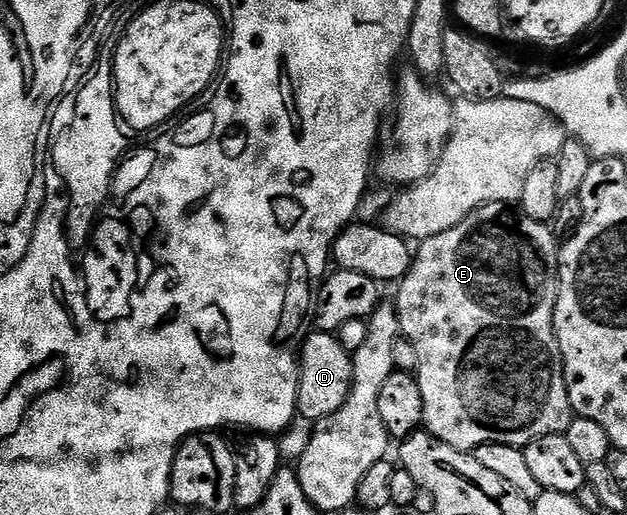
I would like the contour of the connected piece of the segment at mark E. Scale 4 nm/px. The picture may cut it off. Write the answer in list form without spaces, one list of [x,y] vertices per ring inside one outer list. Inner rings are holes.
[[[494,202],[488,206],[482,206],[473,211],[469,216],[465,216],[465,220],[461,220],[461,224],[457,224],[453,228],[449,228],[449,232],[441,232],[441,236],[433,236],[429,240],[418,243],[417,249],[414,251],[411,267],[409,272],[398,283],[399,295],[393,298],[395,307],[395,315],[399,317],[399,333],[404,339],[411,341],[411,346],[415,349],[415,354],[419,357],[419,370],[417,369],[417,377],[419,387],[421,388],[421,400],[423,401],[423,426],[428,434],[432,434],[437,440],[441,440],[445,444],[449,444],[458,450],[474,452],[478,446],[485,444],[509,444],[510,446],[518,446],[520,448],[528,446],[533,440],[537,440],[541,436],[553,436],[554,434],[566,434],[573,411],[569,404],[569,392],[565,384],[565,376],[563,375],[563,357],[561,356],[561,348],[557,344],[557,336],[555,335],[555,305],[557,304],[557,292],[559,291],[559,252],[560,243],[555,243],[555,234],[551,231],[552,227],[545,222],[537,220],[529,220],[529,216],[525,216],[522,209],[516,208],[514,205],[506,202]]]

